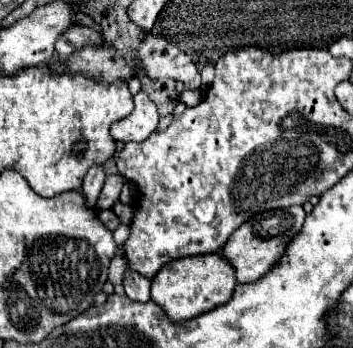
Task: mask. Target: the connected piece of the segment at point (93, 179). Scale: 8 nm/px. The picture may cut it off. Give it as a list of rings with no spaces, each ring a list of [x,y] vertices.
[[[94,165],[86,173],[84,183],[82,183],[82,193],[86,197],[86,205],[88,207],[94,207],[94,201],[98,199],[98,193],[100,193],[100,189],[104,185],[104,179],[106,179],[106,173],[104,173],[102,165]]]

